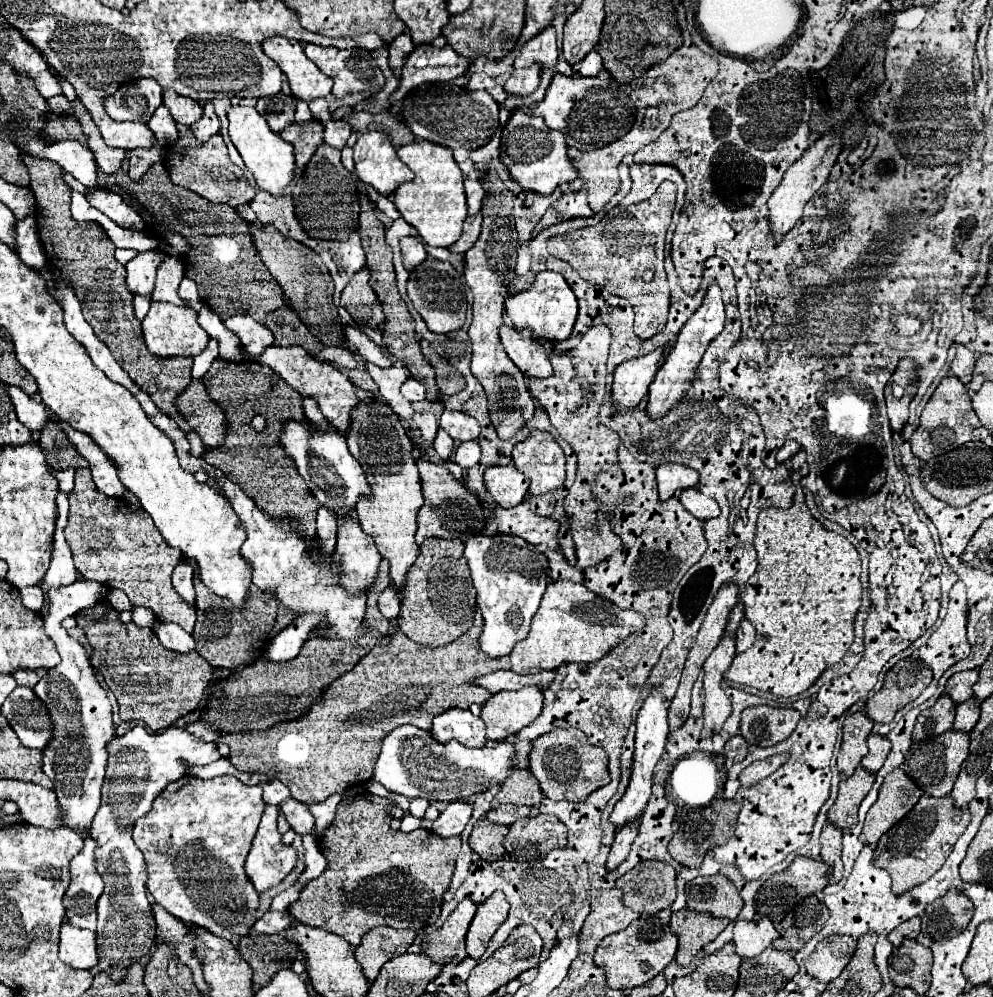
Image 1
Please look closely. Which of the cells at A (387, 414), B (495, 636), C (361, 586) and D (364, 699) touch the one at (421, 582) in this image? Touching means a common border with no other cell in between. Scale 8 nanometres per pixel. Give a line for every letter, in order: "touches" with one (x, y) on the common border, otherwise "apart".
A: touches (408, 572)
B: touches (470, 576)
C: apart
D: touches (433, 647)

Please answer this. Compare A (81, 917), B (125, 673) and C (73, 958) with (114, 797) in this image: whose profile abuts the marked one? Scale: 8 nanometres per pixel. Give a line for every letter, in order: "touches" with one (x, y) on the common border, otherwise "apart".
A: touches (101, 879)
B: touches (157, 732)
C: touches (96, 950)

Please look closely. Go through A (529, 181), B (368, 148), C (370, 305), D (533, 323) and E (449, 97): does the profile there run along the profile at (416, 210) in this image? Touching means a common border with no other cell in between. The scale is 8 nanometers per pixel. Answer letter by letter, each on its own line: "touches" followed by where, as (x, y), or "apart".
A: apart
B: touches (409, 169)
C: apart
D: apart
E: touches (434, 142)

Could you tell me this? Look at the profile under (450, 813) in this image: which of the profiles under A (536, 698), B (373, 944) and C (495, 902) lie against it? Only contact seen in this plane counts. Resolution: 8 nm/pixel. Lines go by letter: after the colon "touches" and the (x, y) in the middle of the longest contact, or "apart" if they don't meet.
A: apart
B: apart
C: apart

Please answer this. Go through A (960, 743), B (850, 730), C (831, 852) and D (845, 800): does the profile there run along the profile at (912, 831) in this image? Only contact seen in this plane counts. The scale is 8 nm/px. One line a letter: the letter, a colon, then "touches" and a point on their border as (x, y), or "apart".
A: touches (936, 796)
B: apart
C: apart
D: apart

